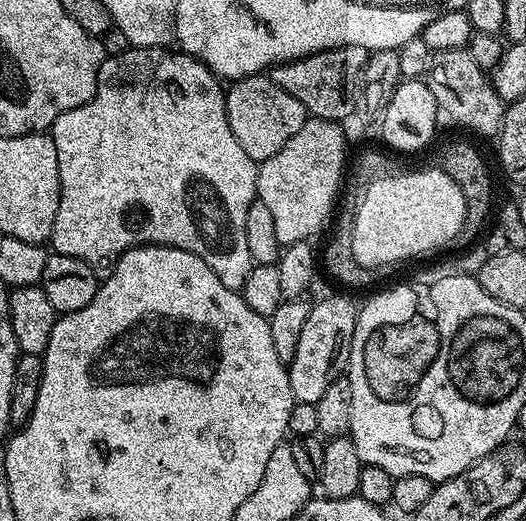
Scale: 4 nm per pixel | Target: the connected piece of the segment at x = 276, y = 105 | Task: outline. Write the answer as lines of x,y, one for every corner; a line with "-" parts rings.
260,74
257,76
246,76
234,81
226,89
227,101
225,110
229,118
229,130
233,130
233,138
241,142
241,150
249,154
256,162
262,162
273,158
301,126
309,119
309,114
293,94
286,92
281,86
271,81
270,75

